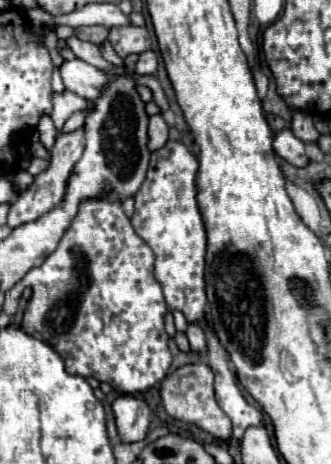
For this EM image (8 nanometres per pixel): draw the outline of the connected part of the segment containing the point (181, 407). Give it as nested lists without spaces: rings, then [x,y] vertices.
[[[187,364],[187,366],[181,366],[175,372],[171,372],[163,380],[161,400],[163,400],[163,406],[169,416],[173,416],[181,422],[187,422],[187,424],[195,424],[197,428],[213,434],[219,442],[229,440],[233,436],[231,420],[225,416],[225,412],[219,408],[219,404],[215,400],[213,372],[207,364]]]

